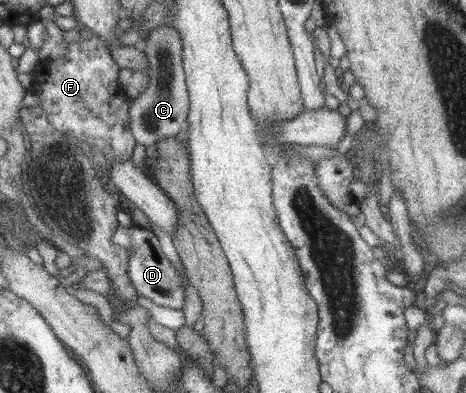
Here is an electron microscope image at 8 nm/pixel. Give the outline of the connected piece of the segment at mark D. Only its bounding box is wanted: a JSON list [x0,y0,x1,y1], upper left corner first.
[110,224,185,309]

